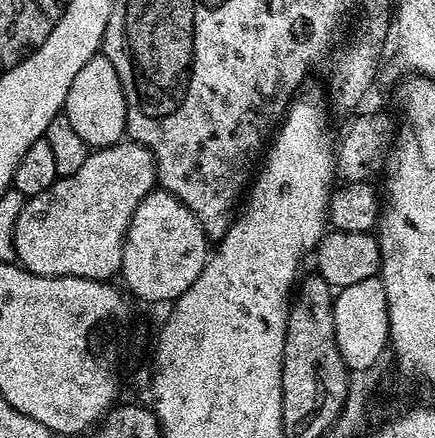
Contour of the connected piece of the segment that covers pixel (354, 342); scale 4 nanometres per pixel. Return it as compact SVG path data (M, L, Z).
M379 276L362 279L362 283L350 283L350 287L339 290L335 294L334 335L338 343L338 351L348 365L349 370L368 370L378 363L378 359L389 348L388 332L390 331L390 315L386 303L386 287Z

